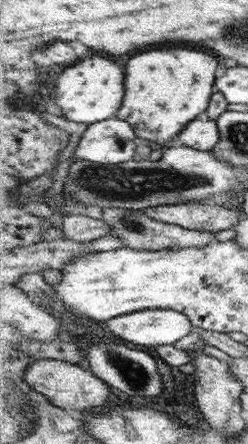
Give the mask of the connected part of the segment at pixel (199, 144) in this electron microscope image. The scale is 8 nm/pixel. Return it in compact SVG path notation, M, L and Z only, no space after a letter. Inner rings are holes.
M200 117L188 124L177 138L183 146L200 151L213 150L221 142L219 123Z

